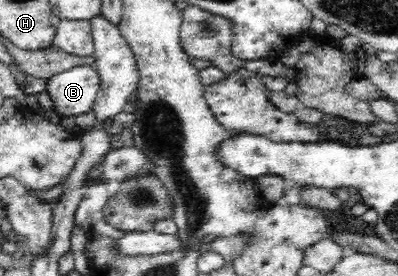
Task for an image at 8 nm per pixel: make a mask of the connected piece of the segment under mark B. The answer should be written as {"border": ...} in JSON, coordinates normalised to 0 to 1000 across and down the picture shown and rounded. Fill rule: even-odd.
{"border":[[[193,239],[173,261],[136,268],[116,297],[133,395],[168,446],[234,395],[249,315],[251,283],[239,239]]]}

